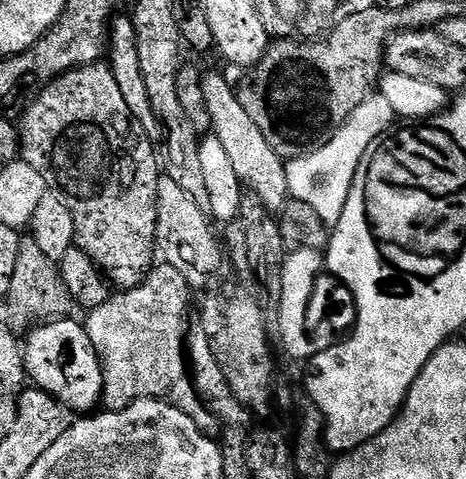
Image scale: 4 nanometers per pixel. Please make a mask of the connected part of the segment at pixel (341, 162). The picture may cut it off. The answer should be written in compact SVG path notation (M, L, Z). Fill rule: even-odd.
M374 92L367 100L363 100L363 104L359 104L359 108L355 108L355 112L351 112L349 119L335 131L330 142L323 144L323 148L285 162L290 195L296 201L315 208L326 226L337 226L355 180L359 160L363 160L363 152L371 148L371 140L378 138L394 122L395 115L387 96Z

